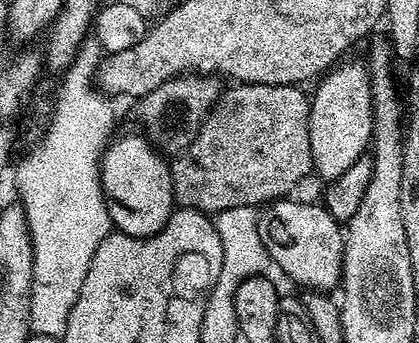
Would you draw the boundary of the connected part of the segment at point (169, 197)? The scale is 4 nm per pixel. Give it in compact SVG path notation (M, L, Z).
M144 135L119 136L101 157L101 189L109 219L116 231L128 236L154 236L163 230L175 210L173 169L170 161Z

